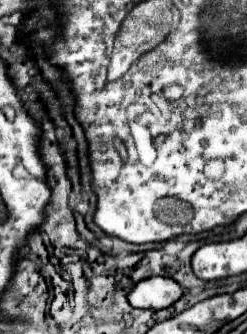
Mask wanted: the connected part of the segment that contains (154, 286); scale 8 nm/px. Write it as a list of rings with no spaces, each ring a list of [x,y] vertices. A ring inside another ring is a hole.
[[[153,276],[149,280],[141,280],[129,294],[129,304],[133,308],[151,308],[161,310],[173,306],[181,298],[183,290],[173,278]]]

